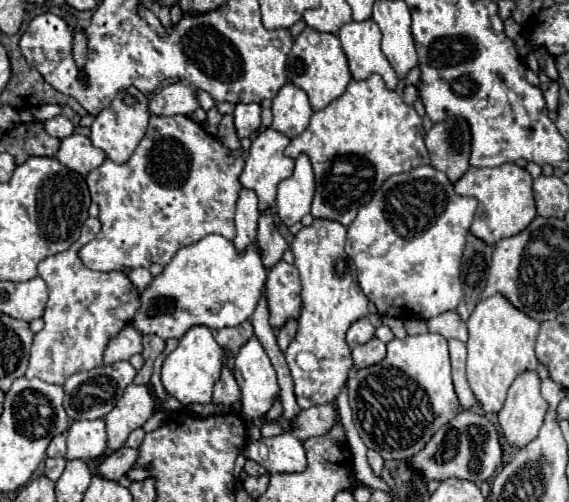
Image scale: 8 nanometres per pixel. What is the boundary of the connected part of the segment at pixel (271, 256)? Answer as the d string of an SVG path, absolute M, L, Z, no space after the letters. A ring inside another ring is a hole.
M273 209L261 211L259 229L257 229L257 245L263 253L263 265L267 269L271 269L277 261L281 261L281 255L289 247L273 223Z

